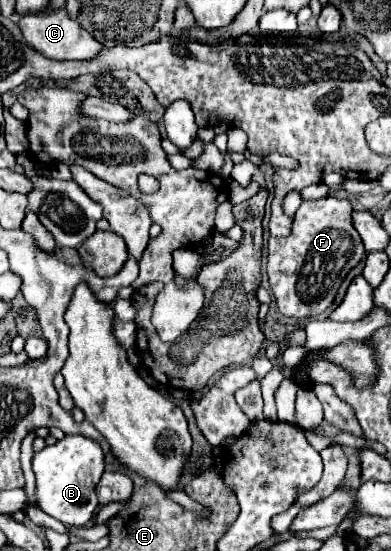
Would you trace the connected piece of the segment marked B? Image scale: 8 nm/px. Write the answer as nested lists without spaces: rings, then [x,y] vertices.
[[[68,435],[56,445],[34,453],[32,465],[36,473],[36,505],[44,513],[70,527],[84,527],[94,517],[94,511],[98,507],[94,487],[104,473],[104,453],[100,445],[88,437]]]

